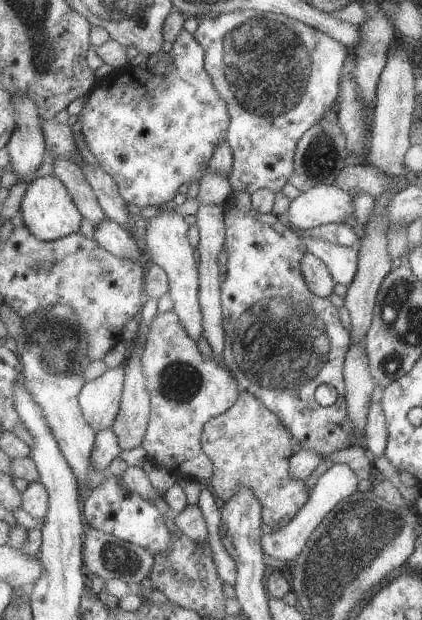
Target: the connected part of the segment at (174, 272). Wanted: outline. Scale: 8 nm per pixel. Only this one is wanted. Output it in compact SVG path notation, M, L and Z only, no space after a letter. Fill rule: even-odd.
M174 204L172 210L164 210L156 217L152 217L147 222L145 240L147 242L146 257L151 260L154 265L160 265L166 272L168 272L170 282L170 297L174 302L172 308L181 318L183 325L186 327L190 338L198 340L205 333L205 322L203 310L201 307L200 298L200 268L199 262L196 262L196 248L190 242L190 224L184 220L184 216L178 214L178 210L174 211Z

